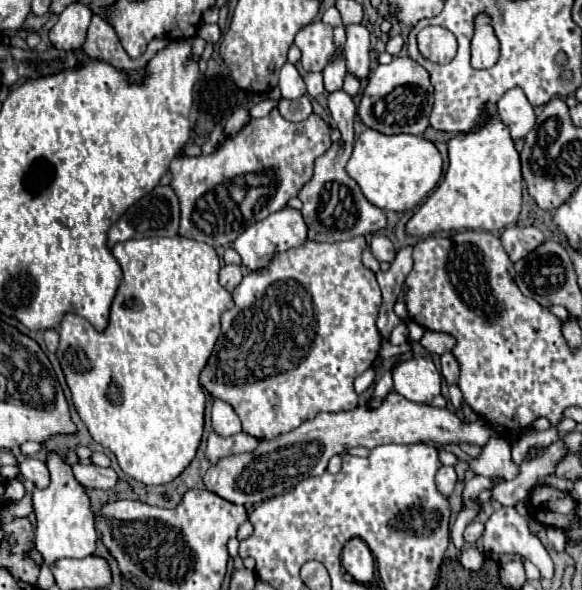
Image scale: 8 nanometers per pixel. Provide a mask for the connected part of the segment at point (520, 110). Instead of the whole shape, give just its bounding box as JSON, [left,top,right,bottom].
[497,88,535,142]

